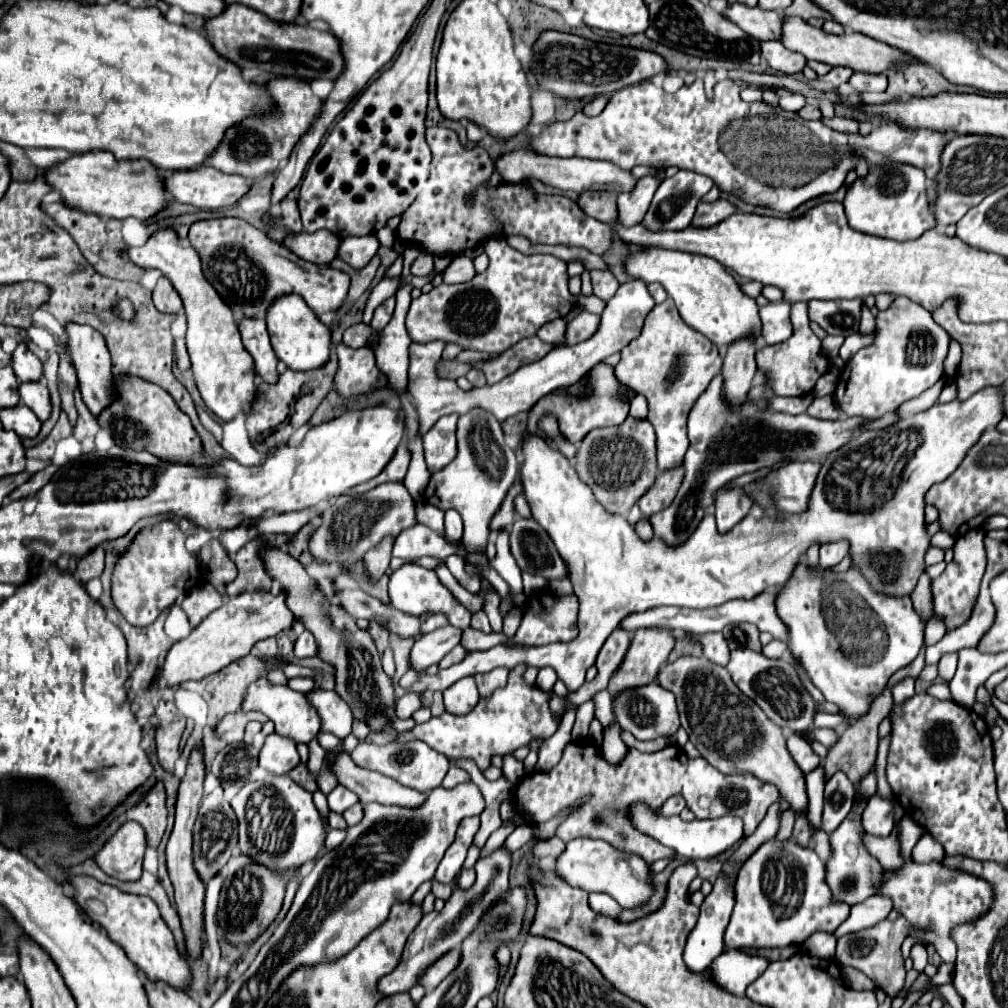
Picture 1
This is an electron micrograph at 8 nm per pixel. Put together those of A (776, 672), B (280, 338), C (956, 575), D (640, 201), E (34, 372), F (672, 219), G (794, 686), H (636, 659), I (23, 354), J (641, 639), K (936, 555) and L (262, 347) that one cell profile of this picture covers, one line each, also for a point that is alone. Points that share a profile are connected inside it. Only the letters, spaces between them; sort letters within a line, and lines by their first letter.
A G
B
C
D
E I
F
H J
K
L

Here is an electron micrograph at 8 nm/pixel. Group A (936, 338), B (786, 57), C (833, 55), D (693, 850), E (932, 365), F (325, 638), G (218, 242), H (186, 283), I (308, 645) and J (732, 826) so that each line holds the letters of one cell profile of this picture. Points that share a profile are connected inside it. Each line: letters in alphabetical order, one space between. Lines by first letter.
A E
B
C
D J
F
G
H
I

